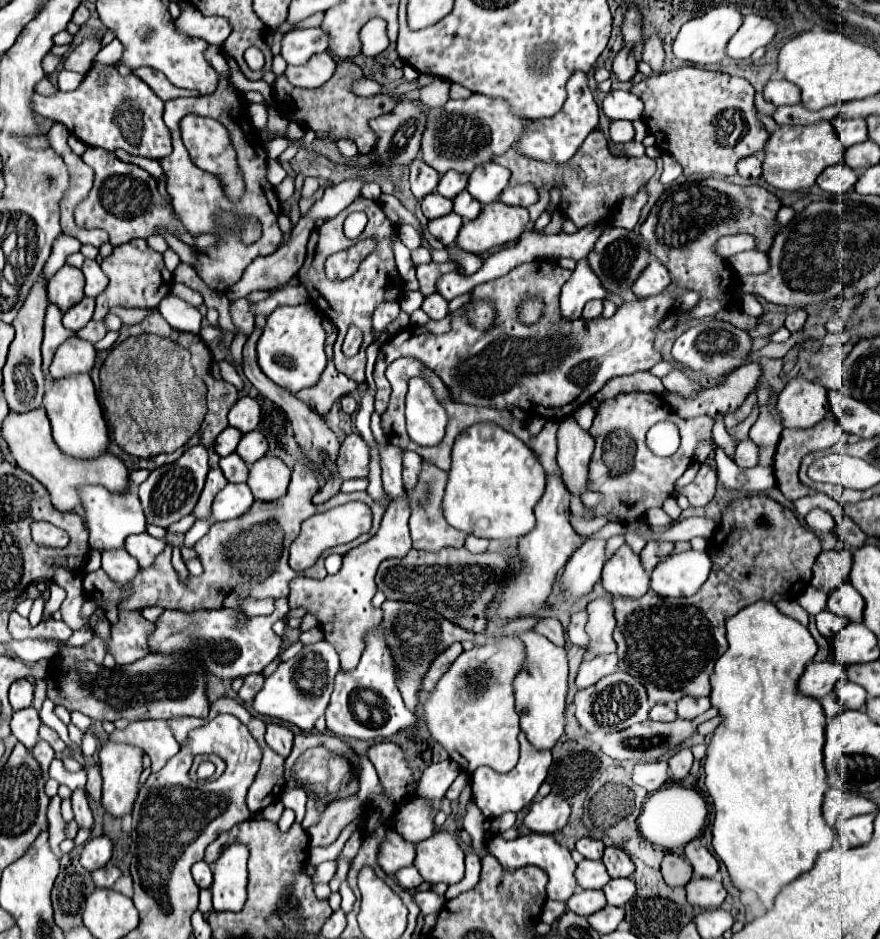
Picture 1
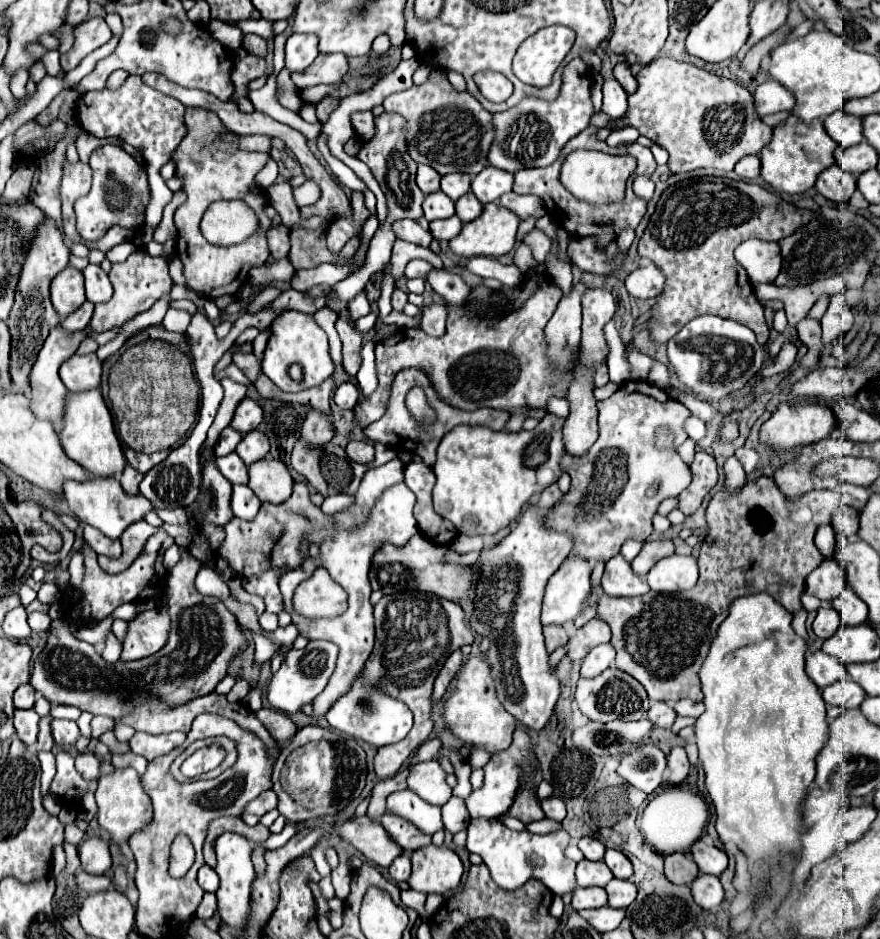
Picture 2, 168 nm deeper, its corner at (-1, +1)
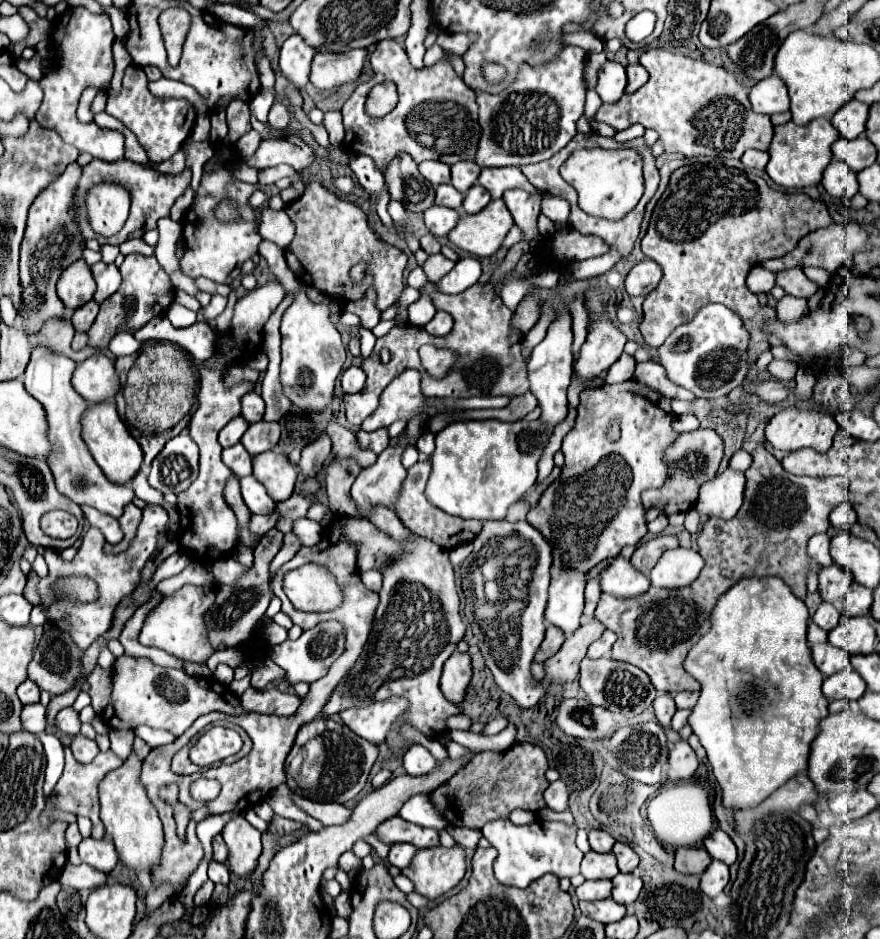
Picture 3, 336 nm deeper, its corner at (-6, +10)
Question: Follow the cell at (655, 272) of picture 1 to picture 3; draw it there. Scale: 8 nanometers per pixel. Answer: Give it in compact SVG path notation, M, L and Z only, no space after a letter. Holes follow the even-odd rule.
M650 258L638 262L626 276L626 292L630 296L648 296L662 278L662 270Z

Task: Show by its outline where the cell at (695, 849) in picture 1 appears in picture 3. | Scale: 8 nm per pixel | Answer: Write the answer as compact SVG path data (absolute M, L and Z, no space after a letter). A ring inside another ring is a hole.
M720 828L714 830L706 840L704 840L704 848L710 852L712 858L722 860L724 864L734 864L736 862L736 846L732 842L732 838L722 832Z

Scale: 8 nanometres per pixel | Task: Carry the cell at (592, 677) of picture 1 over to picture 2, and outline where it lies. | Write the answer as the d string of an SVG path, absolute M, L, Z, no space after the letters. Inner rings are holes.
M599 645L583 659L581 677L597 677L605 669L609 669L613 661L615 661L613 645Z

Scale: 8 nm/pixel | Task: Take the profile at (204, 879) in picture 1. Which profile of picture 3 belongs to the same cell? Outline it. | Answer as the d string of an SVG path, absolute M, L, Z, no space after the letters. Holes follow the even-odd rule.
M212 860L212 862L210 862L210 868L208 868L208 878L210 878L214 884L228 884L228 880L230 880L228 866Z

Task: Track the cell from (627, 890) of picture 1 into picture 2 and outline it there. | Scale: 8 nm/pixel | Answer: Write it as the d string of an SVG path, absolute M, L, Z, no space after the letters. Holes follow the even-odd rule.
M611 879L605 891L609 895L609 905L615 909L629 907L637 897L637 887L631 881L623 881L623 879Z

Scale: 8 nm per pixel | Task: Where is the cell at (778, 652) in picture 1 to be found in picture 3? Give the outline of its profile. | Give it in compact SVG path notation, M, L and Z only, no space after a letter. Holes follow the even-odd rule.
M778 576L742 578L742 580L738 580L730 588L730 592L726 592L718 600L718 604L716 604L716 608L712 610L712 616L710 616L710 630L706 634L702 634L702 638L690 648L690 652L688 652L686 660L684 660L684 670L690 672L702 684L700 698L696 702L696 706L692 708L688 724L692 726L694 734L700 740L700 744L708 752L708 762L712 764L714 776L716 776L716 780L722 786L722 796L724 796L722 802L724 802L726 808L734 808L734 810L738 810L738 808L752 808L752 806L760 804L762 800L766 800L772 792L776 792L776 788L786 784L786 780L790 780L792 776L796 776L798 772L808 768L810 744L812 744L812 740L818 734L820 720L828 714L828 700L826 700L826 696L822 696L822 690L820 690L820 686L824 682L824 676L816 668L816 664L812 660L812 654L810 654L810 648L808 648L808 640L806 640L806 628L808 628L808 608L806 608L806 604L800 598L796 598L792 594L792 590L784 584L782 578L778 578ZM746 694L750 694L750 704L748 706L744 704L744 696Z

